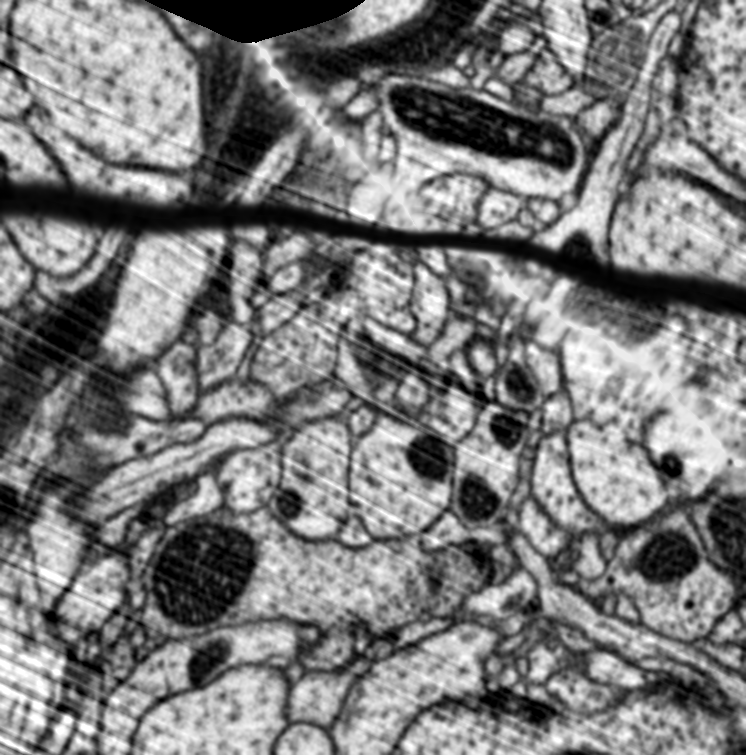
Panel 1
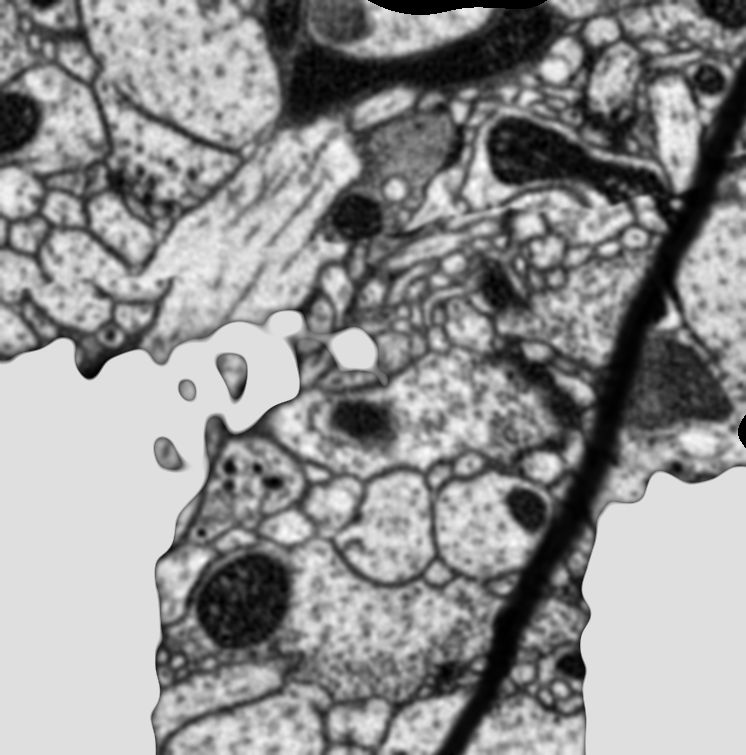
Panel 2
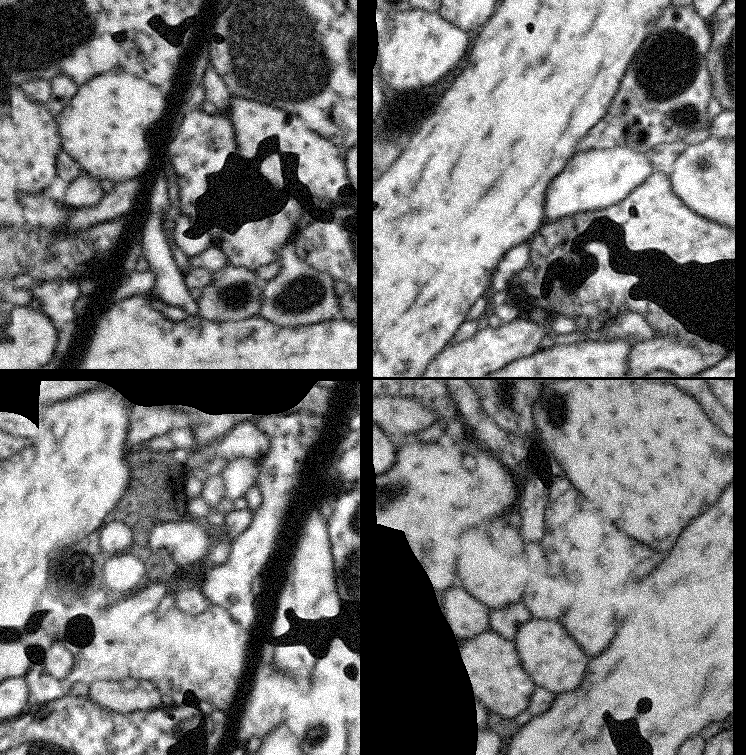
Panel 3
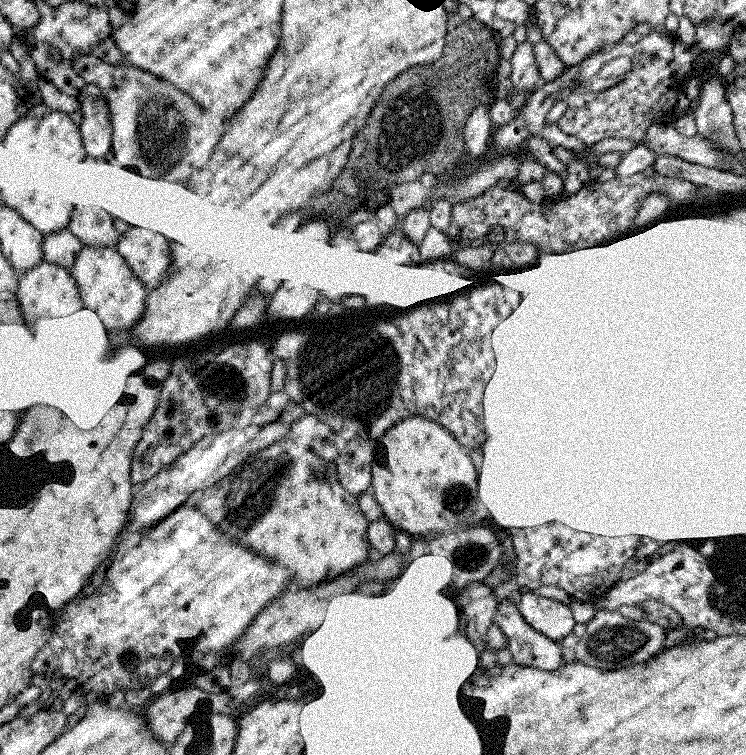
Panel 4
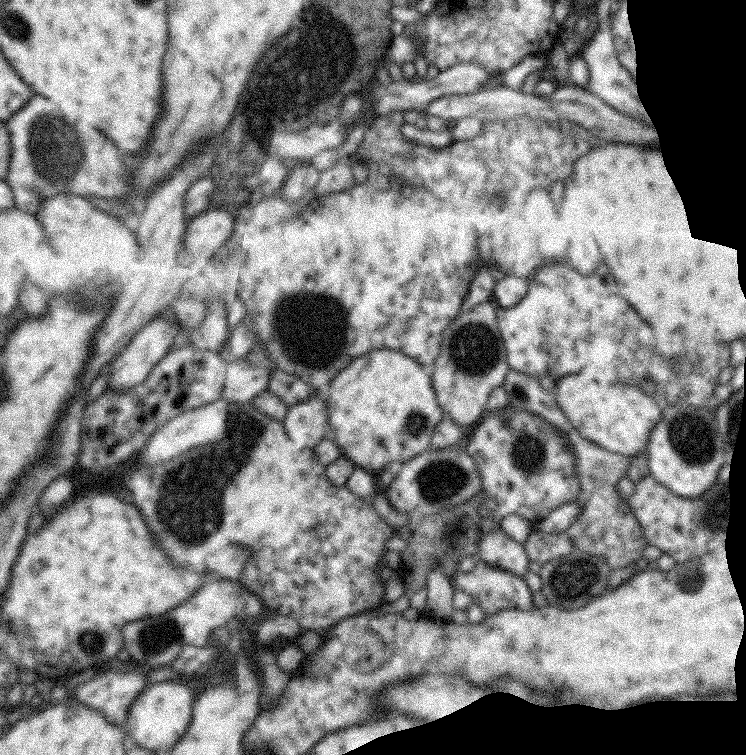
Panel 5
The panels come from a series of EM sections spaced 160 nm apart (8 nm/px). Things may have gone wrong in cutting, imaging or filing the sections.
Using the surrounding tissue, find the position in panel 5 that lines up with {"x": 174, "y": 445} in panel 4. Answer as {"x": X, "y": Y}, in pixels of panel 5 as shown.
{"x": 123, "y": 436}

